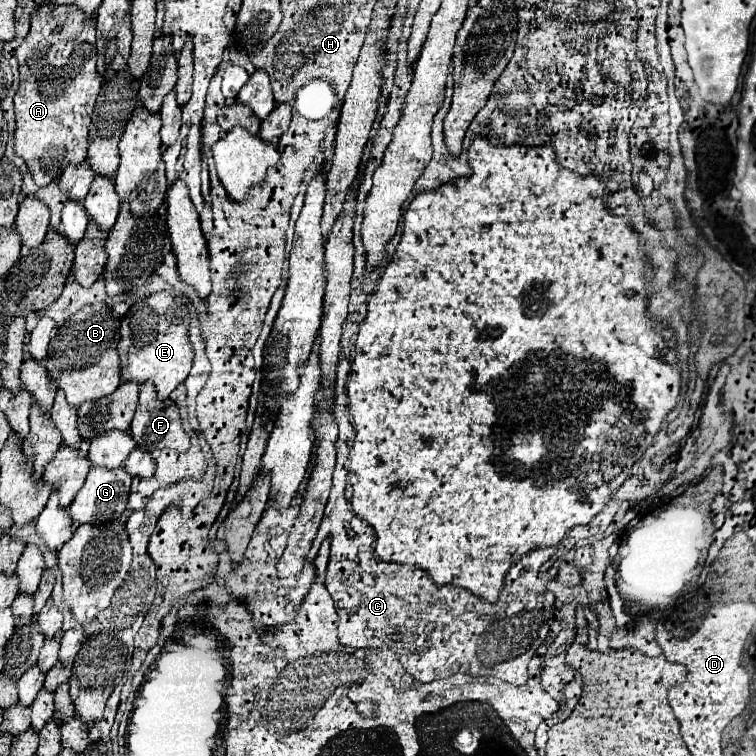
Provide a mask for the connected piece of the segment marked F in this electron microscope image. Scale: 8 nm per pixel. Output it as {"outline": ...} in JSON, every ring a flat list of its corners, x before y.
{"outline":[[145,382,141,384,141,392,139,392,139,406,135,412,135,418,131,422,131,434,137,442,137,446,145,452,155,452,155,450,163,450,163,448,175,448,179,452,185,452,191,442,187,432,181,426,181,414,179,408,173,400,165,400,159,402,157,392,153,390,153,382]]}

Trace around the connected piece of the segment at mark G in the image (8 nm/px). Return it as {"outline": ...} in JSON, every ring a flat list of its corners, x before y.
{"outline":[[93,466,87,474,87,480,83,488,77,492,73,504,69,506,71,518,75,524,101,524,105,520,113,520,123,516,127,508,127,498,129,498,129,488,131,488,131,478,125,474,125,468,119,466,117,470,105,470,105,466]]}

